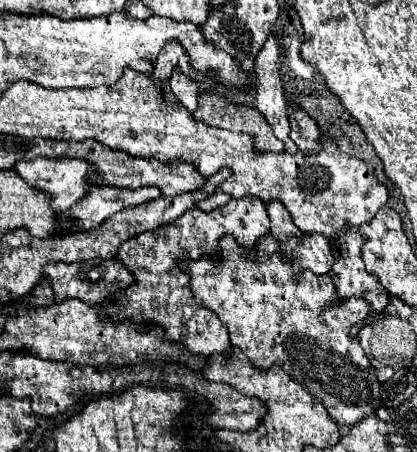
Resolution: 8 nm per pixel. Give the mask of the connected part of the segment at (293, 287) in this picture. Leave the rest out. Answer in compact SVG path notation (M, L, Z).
M269 234L257 248L245 250L233 238L221 240L221 264L201 258L181 264L191 276L191 288L199 304L213 308L227 326L231 344L241 348L255 368L281 364L311 396L315 396L339 426L353 426L361 418L375 414L379 382L359 340L349 336L351 326L365 320L369 304L365 300L337 302L337 290L329 274L315 276L305 270L299 282L293 280L293 268L281 260L279 244Z

